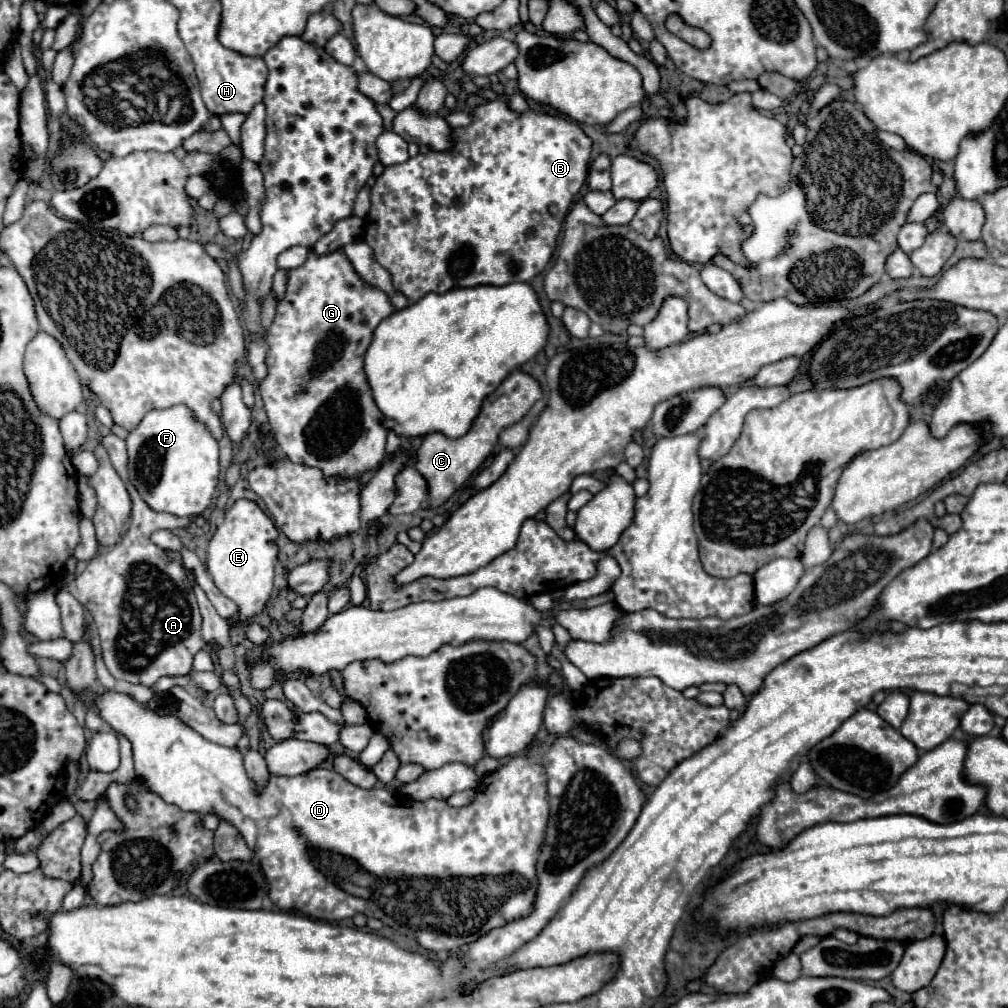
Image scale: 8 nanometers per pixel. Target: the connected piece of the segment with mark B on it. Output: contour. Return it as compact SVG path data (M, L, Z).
M489 100L485 104L475 106L473 118L469 126L455 128L451 132L453 146L447 152L435 152L429 150L427 154L417 154L415 158L409 158L403 164L393 164L387 166L385 172L377 178L375 186L371 188L371 210L365 218L365 242L373 248L377 262L387 268L393 276L395 290L403 292L409 298L409 304L417 302L429 292L435 294L445 294L455 286L479 286L479 284L493 284L493 286L505 286L511 282L529 282L535 278L543 268L549 264L551 254L557 244L557 236L561 232L565 214L575 198L575 194L581 190L585 178L587 178L587 168L591 160L591 138L583 132L583 128L577 122L571 122L561 116L553 116L547 112L515 112L509 108L507 102L503 100Z

